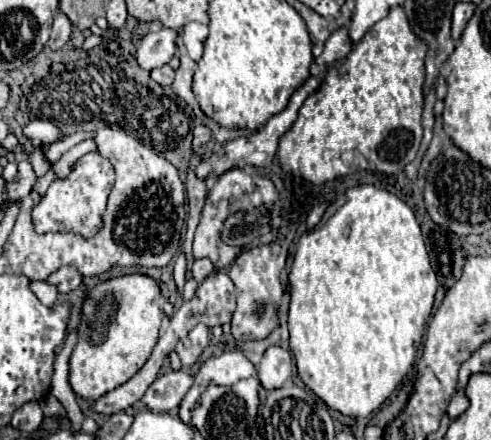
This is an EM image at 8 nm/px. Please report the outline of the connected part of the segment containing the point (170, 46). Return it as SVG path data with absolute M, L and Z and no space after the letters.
M166 27L148 33L138 47L138 65L146 71L166 65L176 53L176 39L178 33Z

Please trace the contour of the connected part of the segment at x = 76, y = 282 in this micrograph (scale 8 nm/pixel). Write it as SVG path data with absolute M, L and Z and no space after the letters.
M62 267L62 269L54 271L46 281L50 285L54 285L58 289L58 293L70 293L72 289L80 287L82 275L74 267Z

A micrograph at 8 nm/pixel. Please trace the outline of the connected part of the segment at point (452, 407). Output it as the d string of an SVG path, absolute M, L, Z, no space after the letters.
M458 391L458 393L452 397L450 405L448 405L448 415L454 419L454 417L458 417L460 413L464 413L466 407L468 407L468 399L466 399L464 391Z

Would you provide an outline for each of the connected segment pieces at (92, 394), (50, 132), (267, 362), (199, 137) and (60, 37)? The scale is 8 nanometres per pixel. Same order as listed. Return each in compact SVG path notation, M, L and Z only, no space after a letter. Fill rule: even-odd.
M134 273L96 283L82 303L78 343L70 357L70 385L74 393L94 401L126 383L150 357L162 319L162 293L156 279ZM114 297L118 299L116 311Z
M36 119L36 121L30 121L22 127L22 137L38 147L38 145L48 145L48 143L62 141L66 135L60 127L52 125L50 121Z
M268 347L258 367L258 379L266 391L282 387L292 375L292 355L282 347Z
M196 125L192 135L194 135L194 139L192 139L192 147L194 149L198 149L200 145L206 145L212 139L212 131L208 127L204 127L204 125Z
M56 13L54 15L54 25L52 25L52 33L50 33L50 41L48 41L48 47L50 49L60 49L64 47L68 41L70 41L70 29L72 29L72 23L68 21L68 17L64 13Z

